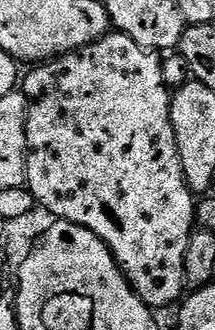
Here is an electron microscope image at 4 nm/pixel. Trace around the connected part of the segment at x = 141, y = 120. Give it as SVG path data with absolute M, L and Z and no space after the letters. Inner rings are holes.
M111 32L93 42L91 46L80 48L73 54L62 54L59 58L51 58L49 62L35 65L31 69L34 71L27 78L25 75L20 82L20 89L26 95L28 103L26 108L26 135L28 136L26 186L34 193L35 203L45 213L54 214L58 220L83 226L88 228L88 232L96 232L96 236L100 236L104 244L108 244L118 266L125 272L130 287L138 293L142 303L151 308L170 306L187 293L184 252L188 252L188 240L196 229L196 195L186 182L184 168L180 164L180 152L170 119L172 94L169 89L166 91L166 78L162 75L162 62L158 58L161 57L155 51L146 50L140 44L136 44L136 40Z

